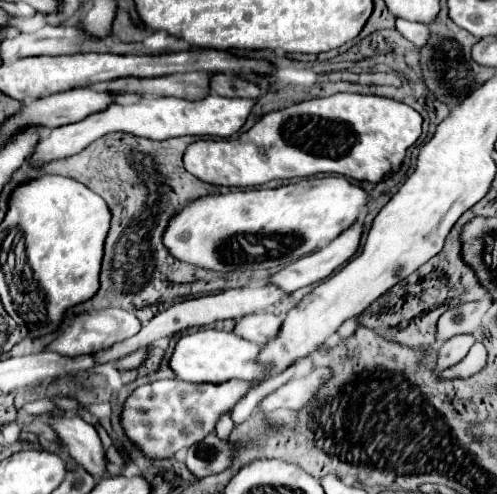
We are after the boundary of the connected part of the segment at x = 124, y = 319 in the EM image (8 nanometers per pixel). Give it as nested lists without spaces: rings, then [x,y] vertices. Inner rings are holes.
[[[101,309],[101,311],[83,311],[81,315],[77,315],[69,327],[47,345],[47,351],[55,351],[61,353],[63,357],[79,357],[79,355],[89,355],[89,353],[97,353],[103,349],[109,349],[111,345],[115,345],[117,341],[129,339],[135,333],[139,333],[141,329],[141,321],[125,309]]]

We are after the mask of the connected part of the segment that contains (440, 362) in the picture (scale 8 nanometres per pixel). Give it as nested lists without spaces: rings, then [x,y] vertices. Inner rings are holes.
[[[455,335],[451,339],[447,339],[441,347],[441,355],[437,359],[437,369],[447,369],[455,363],[459,363],[471,349],[471,345],[475,343],[475,335]]]

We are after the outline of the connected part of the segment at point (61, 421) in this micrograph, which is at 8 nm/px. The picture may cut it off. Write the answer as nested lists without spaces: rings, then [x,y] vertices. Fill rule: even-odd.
[[[53,415],[51,429],[57,433],[63,445],[67,445],[69,455],[89,473],[109,475],[105,467],[105,449],[93,425],[79,417]]]

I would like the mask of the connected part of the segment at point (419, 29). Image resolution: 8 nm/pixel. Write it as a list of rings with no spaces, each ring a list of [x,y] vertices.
[[[397,17],[397,23],[395,23],[395,29],[411,43],[415,43],[417,47],[425,45],[427,39],[429,39],[429,29],[427,25],[423,23],[417,23],[417,21],[407,21],[407,19],[401,19]]]

